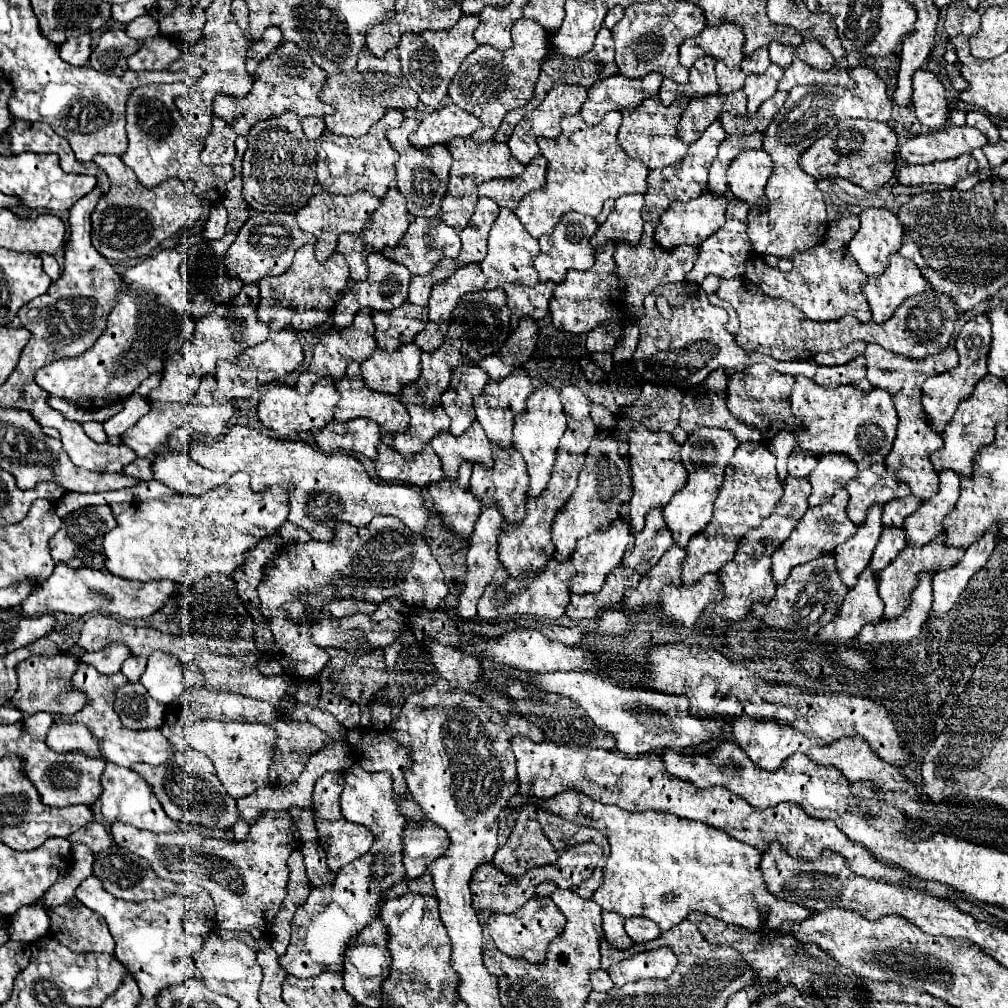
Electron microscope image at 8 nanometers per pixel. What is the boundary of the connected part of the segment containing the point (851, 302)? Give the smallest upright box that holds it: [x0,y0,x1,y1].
[744,245,872,323]

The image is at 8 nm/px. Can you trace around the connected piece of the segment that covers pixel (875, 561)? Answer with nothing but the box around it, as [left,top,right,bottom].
[870,527,908,573]

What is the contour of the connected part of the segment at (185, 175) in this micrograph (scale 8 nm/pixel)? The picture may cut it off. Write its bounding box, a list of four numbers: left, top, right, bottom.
[122,83,234,203]

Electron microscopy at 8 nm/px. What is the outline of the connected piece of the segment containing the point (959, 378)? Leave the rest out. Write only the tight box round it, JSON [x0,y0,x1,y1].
[922,347,988,431]

